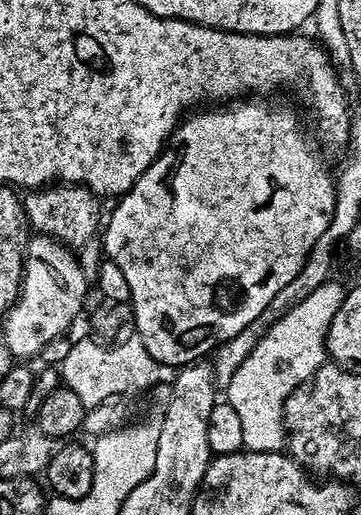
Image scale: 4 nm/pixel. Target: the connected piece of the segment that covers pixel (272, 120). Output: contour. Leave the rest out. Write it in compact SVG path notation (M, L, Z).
M240 100L223 108L204 108L193 113L187 119L188 130L177 128L172 131L166 149L153 160L150 168L146 168L146 172L129 188L128 193L117 201L120 203L113 208L112 215L109 218L107 215L106 225L102 230L105 242L105 246L102 246L103 253L107 261L122 268L122 276L126 276L126 284L130 284L135 333L143 340L147 351L162 365L183 368L199 362L205 356L211 355L217 346L238 336L238 332L242 332L242 328L246 328L246 324L254 321L258 312L262 312L262 308L266 308L266 304L274 300L274 295L280 289L286 288L286 284L290 284L290 280L294 280L298 272L302 272L306 256L312 251L314 244L318 244L318 240L326 232L328 221L332 219L336 199L333 175L328 175L319 156L300 135L300 122L296 119L295 112L288 106L275 106L272 102L260 101L264 100Z

